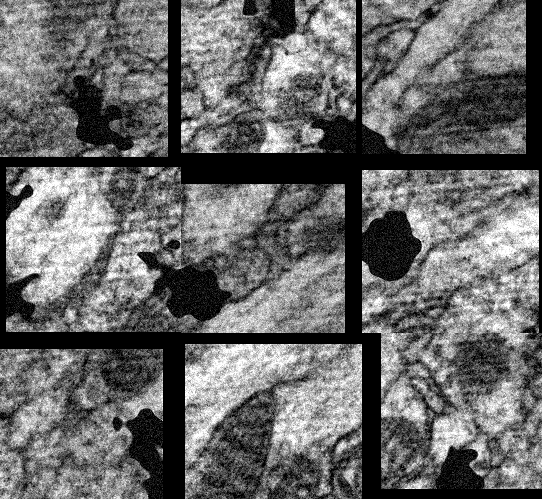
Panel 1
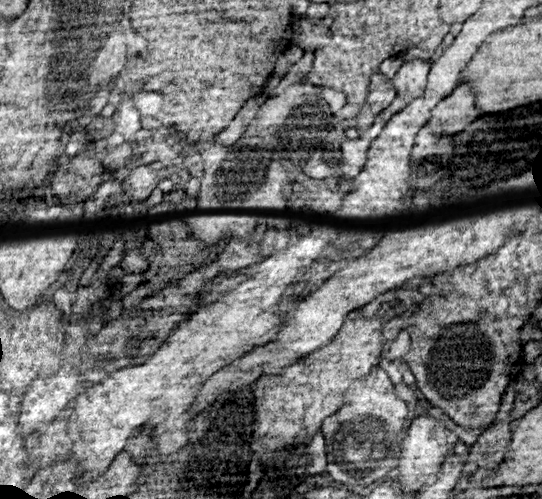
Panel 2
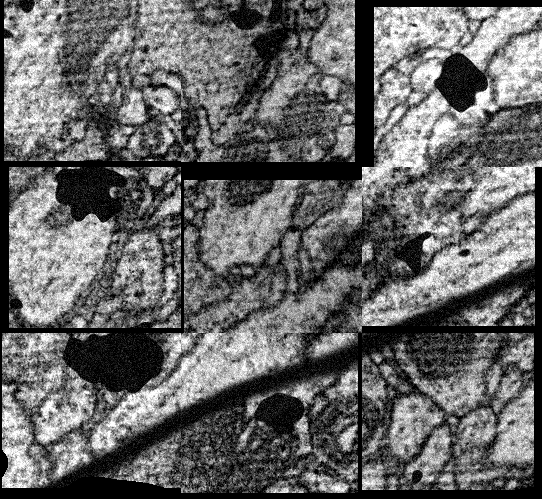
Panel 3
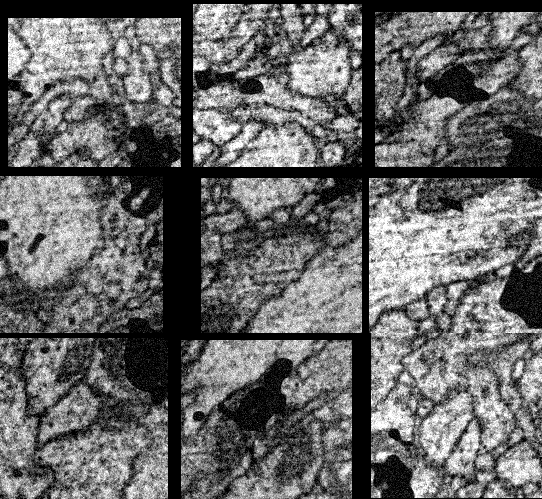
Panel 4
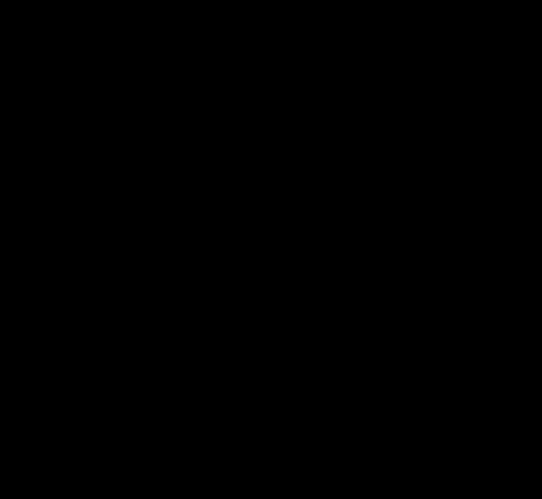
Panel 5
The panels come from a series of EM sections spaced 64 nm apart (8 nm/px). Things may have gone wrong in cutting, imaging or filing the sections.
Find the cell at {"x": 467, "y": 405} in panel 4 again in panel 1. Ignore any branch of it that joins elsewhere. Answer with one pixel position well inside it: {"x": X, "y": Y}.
{"x": 454, "y": 429}

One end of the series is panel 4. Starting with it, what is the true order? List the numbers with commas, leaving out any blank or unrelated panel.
4, 1, 3, 2

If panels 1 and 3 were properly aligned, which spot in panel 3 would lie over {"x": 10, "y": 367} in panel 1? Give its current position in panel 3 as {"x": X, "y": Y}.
{"x": 36, "y": 351}

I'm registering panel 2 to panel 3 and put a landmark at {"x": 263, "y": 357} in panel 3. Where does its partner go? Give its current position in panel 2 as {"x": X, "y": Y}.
{"x": 254, "y": 325}

